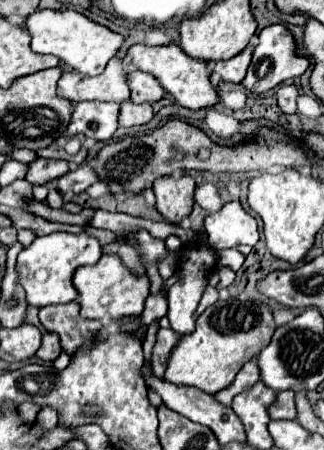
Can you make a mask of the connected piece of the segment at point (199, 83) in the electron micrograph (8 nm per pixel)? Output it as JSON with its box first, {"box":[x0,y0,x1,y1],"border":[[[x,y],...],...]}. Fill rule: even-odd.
{"box":[127,44,217,110],"border":[[[133,44],[127,50],[127,56],[131,58],[131,64],[137,66],[137,70],[153,74],[159,80],[159,84],[175,98],[177,104],[191,108],[191,110],[199,110],[199,108],[209,108],[217,102],[215,88],[209,82],[209,76],[205,70],[205,62],[189,58],[187,54],[183,54],[183,50],[177,44],[167,44],[167,46]]]}

